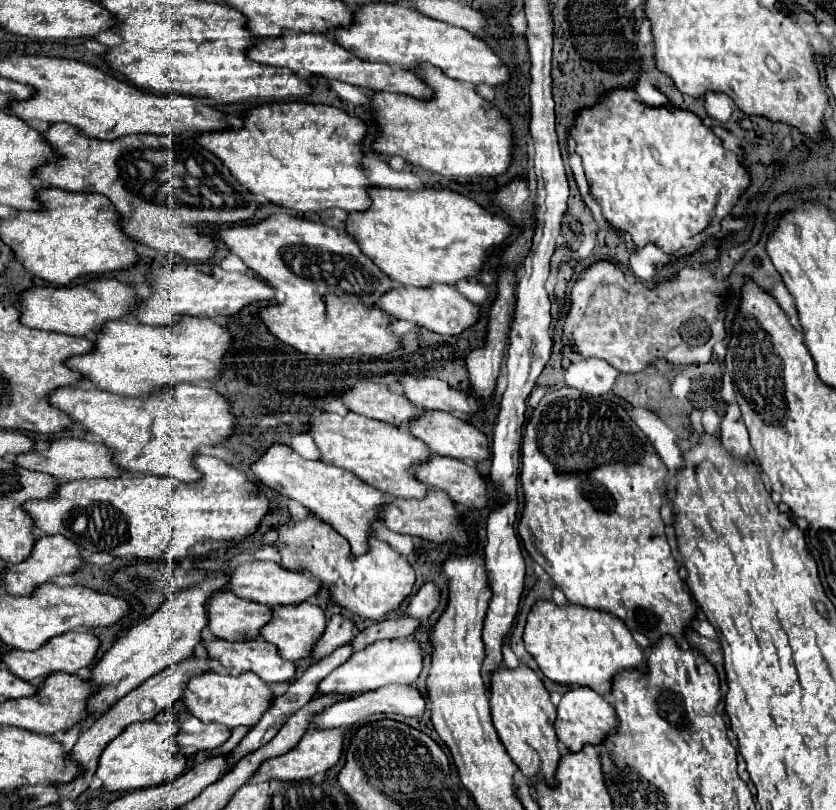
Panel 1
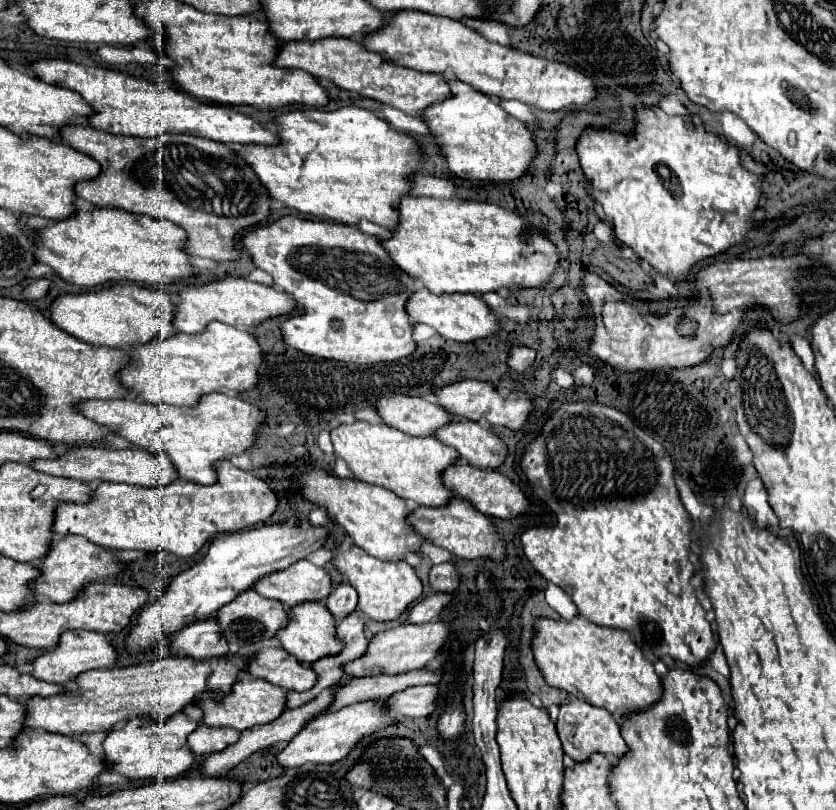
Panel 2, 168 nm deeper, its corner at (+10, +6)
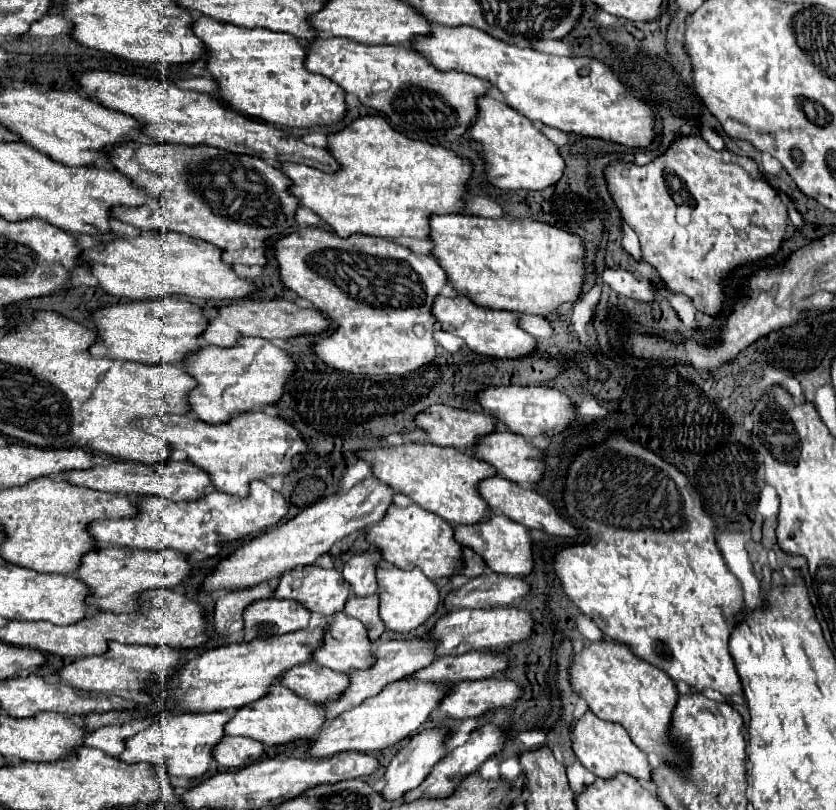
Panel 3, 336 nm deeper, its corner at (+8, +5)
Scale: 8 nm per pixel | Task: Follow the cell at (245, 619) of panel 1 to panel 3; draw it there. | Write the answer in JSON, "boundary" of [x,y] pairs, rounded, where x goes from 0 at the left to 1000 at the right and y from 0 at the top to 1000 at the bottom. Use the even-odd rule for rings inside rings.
{"boundary":[[[312,738],[300,743],[291,756],[293,793],[307,788],[327,788],[343,780],[362,778],[370,770],[370,753],[353,741]]]}

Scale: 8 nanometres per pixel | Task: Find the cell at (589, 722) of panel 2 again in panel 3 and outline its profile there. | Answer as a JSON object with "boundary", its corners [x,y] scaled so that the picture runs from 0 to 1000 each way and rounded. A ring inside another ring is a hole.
{"boundary":[[[702,877],[695,886],[685,891],[683,923],[688,933],[693,936],[693,941],[712,958],[731,960],[740,953],[748,953],[748,956],[755,956],[757,960],[769,960],[769,963],[779,960],[779,943],[774,938],[774,931],[755,916],[748,899],[740,896],[738,891],[726,891],[714,886],[707,877]]]}

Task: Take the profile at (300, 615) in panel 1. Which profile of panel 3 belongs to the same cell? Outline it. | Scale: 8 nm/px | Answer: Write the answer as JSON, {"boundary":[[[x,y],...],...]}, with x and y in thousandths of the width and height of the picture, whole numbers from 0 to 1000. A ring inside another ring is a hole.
{"boundary":[[[413,756],[396,760],[384,795],[386,798],[377,800],[372,810],[382,822],[391,822],[401,830],[420,830],[444,820],[444,793],[439,788],[439,775]]]}

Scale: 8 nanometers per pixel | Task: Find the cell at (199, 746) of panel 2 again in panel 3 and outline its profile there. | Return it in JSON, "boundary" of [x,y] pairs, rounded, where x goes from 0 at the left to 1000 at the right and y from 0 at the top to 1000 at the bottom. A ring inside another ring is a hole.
{"boundary":[[[267,909],[255,926],[255,938],[267,948],[288,948],[303,943],[315,931],[307,914],[293,909]]]}

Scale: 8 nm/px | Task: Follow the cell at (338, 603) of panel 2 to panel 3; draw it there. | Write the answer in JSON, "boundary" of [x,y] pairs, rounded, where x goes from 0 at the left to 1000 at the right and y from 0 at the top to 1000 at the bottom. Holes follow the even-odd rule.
{"boundary":[[[446,677],[444,684],[429,684],[415,691],[410,701],[410,714],[417,719],[422,726],[422,733],[427,738],[446,736],[451,731],[451,719],[449,719],[449,694],[456,689],[456,684]]]}

